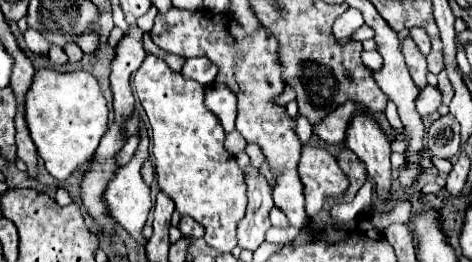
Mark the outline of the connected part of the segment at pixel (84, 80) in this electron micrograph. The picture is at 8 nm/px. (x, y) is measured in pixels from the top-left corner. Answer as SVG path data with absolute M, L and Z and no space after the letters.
M39 68L35 72L25 96L25 120L31 140L53 178L65 180L89 162L101 136L107 132L107 112L99 84L89 72L57 72L51 68Z

